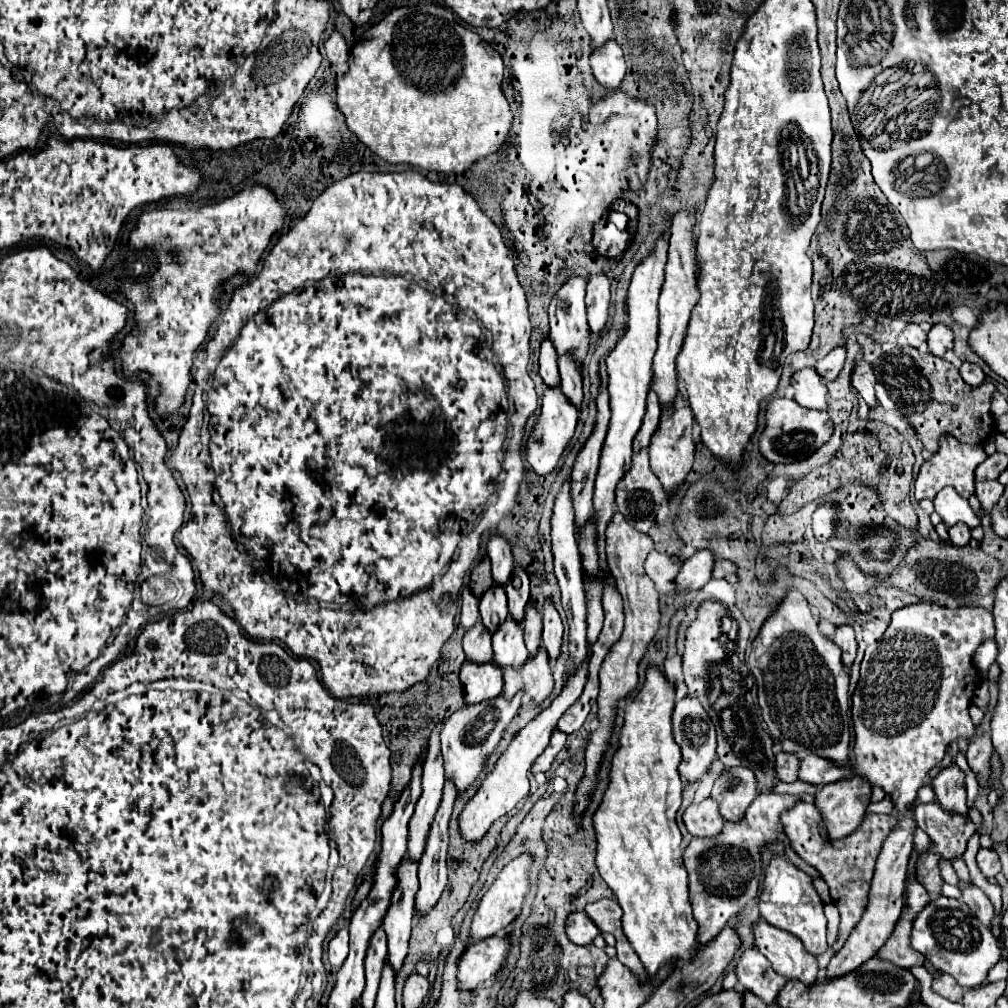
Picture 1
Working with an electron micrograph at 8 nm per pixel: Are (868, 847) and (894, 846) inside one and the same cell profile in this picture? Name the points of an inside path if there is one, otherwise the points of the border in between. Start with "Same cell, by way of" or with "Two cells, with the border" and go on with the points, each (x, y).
Two cells, with the border (856, 926), (860, 923), (868, 905), (876, 860), (882, 849), (882, 844), (886, 841), (888, 834), (893, 831), (894, 826), (897, 826), (896, 815)

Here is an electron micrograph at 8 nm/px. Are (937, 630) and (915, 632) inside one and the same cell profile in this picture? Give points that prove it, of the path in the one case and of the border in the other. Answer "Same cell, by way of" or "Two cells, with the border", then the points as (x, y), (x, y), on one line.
Same cell, by way of (926, 629)

